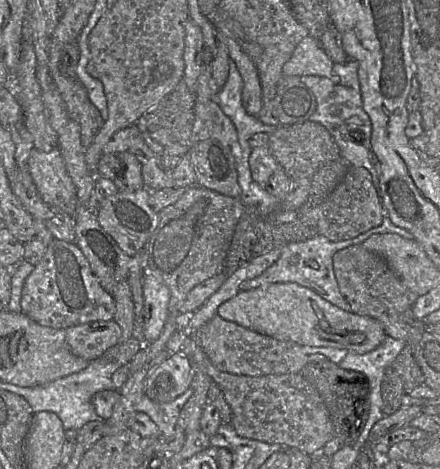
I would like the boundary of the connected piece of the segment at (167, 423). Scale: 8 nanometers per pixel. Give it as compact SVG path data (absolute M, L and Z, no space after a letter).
M190 387L182 395L169 403L157 403L143 395L136 406L136 411L147 414L156 423L161 431L162 438L170 438L175 433L183 407L192 394L193 389Z

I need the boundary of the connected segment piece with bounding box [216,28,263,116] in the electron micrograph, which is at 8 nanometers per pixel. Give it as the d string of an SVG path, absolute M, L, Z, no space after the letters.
M220 29L217 30L217 40L223 43L229 57L235 62L243 80L242 103L250 115L258 116L263 107L262 87L257 68L252 59L242 49L241 45L231 36Z

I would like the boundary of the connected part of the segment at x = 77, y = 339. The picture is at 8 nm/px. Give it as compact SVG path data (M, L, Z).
M113 319L80 324L65 331L70 351L89 362L100 358L115 346L122 335L121 327Z

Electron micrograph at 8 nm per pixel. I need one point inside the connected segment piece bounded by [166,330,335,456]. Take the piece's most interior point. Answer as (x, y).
(285, 409)

